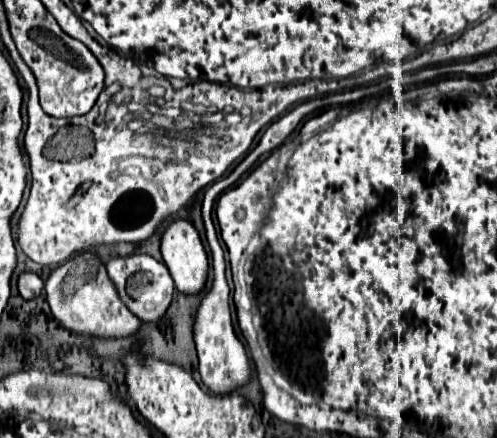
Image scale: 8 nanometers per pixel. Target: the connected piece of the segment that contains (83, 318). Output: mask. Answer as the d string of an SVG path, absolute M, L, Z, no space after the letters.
M81 252L51 272L45 282L47 302L55 320L71 334L97 336L97 338L127 338L139 332L141 320L121 304L105 266L93 252Z

